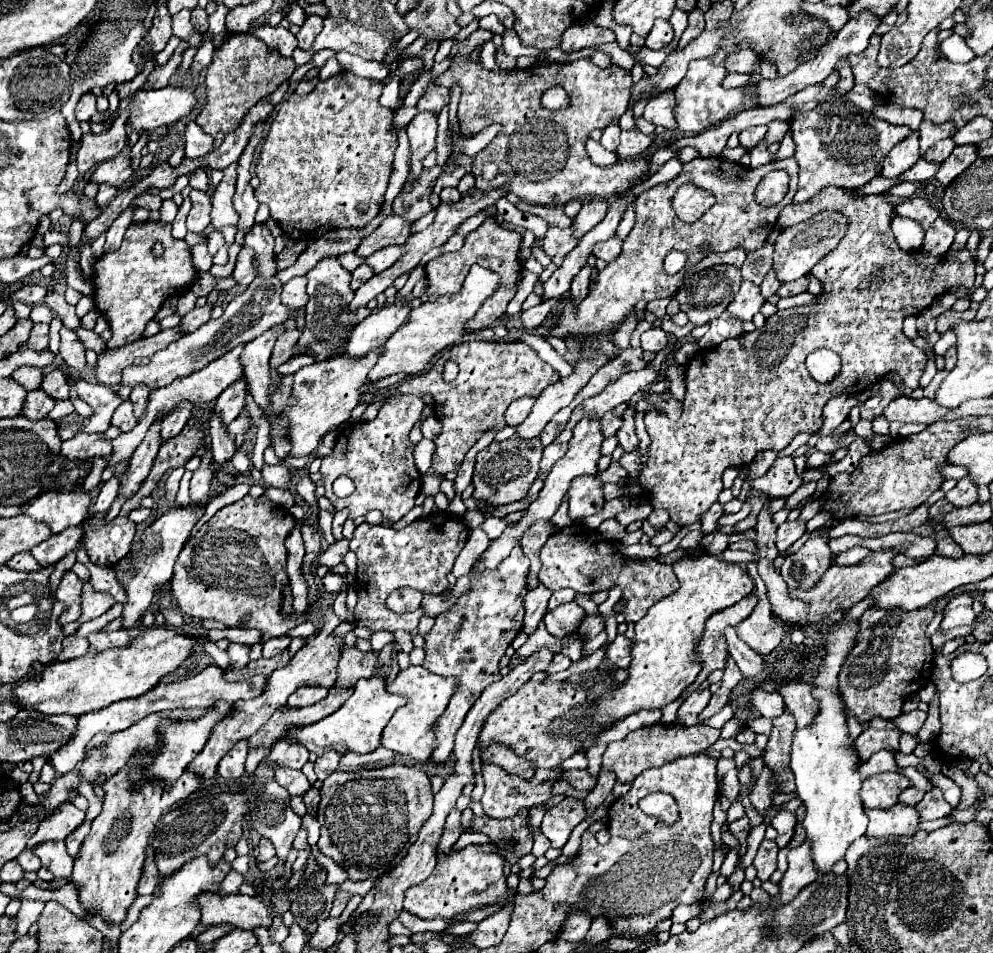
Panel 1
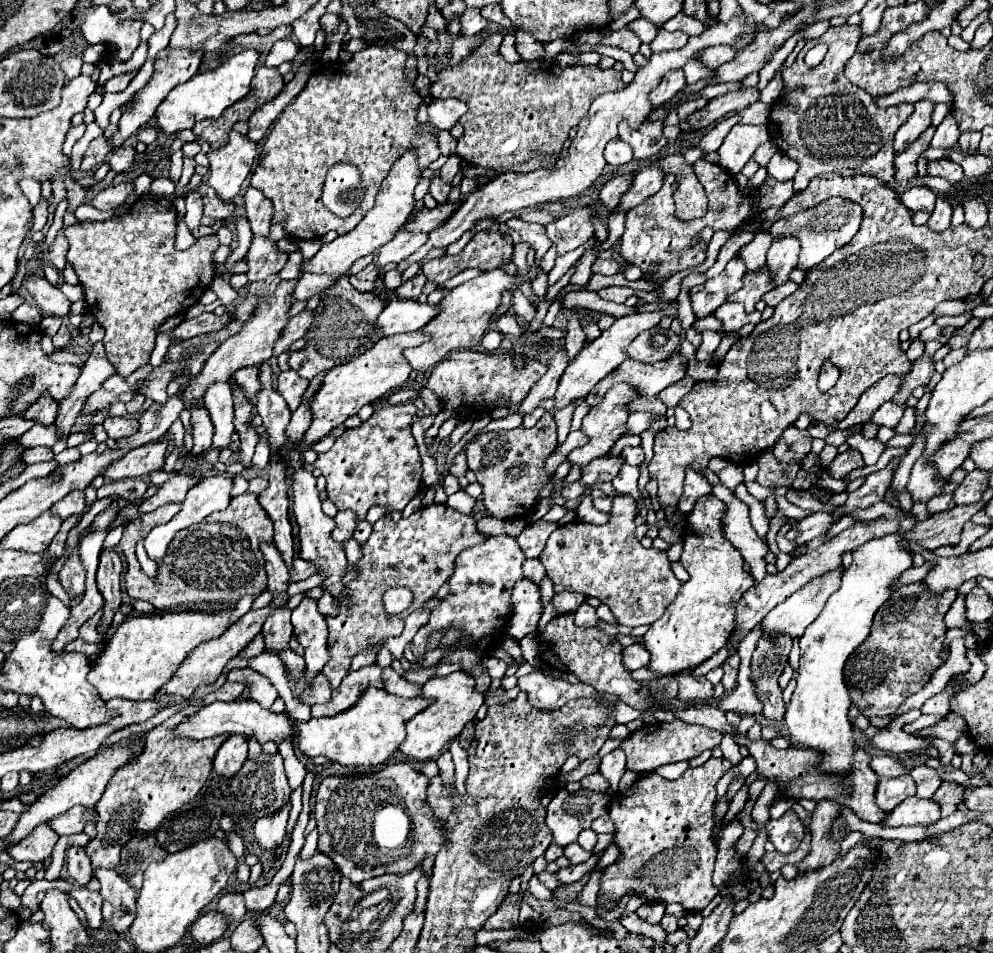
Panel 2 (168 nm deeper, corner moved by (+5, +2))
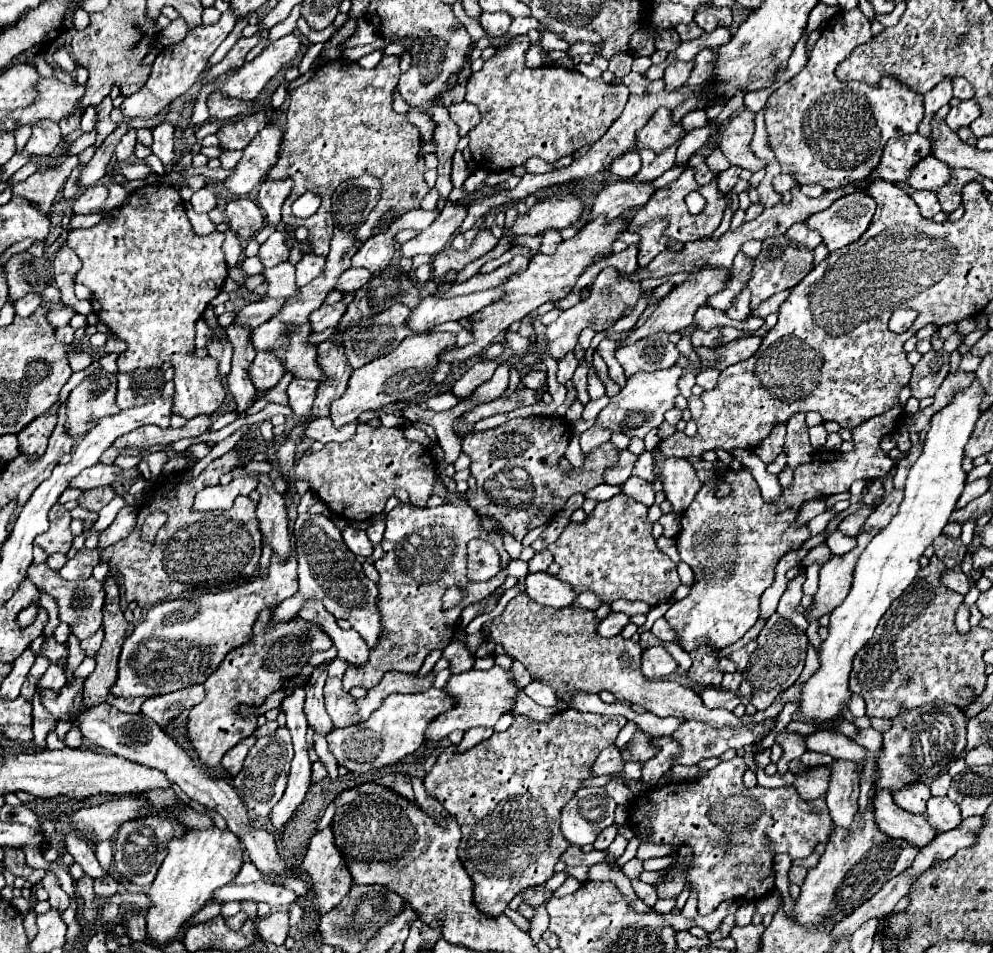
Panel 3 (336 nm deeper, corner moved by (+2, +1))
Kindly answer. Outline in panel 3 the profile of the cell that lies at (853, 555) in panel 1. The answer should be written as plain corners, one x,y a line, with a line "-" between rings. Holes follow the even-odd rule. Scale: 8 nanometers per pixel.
837,529
828,537
825,544
829,547
833,555
841,556
856,546
856,538
844,535

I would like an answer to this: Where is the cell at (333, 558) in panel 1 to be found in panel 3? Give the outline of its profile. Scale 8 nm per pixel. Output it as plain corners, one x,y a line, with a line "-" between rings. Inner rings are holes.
273,553
265,575
259,573
235,589
175,599
151,607
123,643
113,697
155,697
205,683
229,651
251,641
253,623
257,621
259,611
263,607
279,605
293,597
295,591
297,563
291,563
291,557
287,561
279,559

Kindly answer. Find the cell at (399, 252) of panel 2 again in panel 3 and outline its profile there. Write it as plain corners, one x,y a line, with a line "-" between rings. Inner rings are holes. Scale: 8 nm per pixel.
447,201
441,215
433,221
433,225
425,231
421,231
415,239
401,245
403,257
415,257
415,255
437,255
449,239
453,239
459,233
461,223
467,217
465,205
455,205

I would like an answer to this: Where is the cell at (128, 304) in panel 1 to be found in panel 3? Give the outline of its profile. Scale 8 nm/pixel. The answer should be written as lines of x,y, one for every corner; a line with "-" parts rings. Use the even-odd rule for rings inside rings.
167,183
143,185
135,189
117,209
91,229
75,229
67,237
67,245
79,255
83,267
75,277
77,283
93,291
93,311
115,337
127,341
129,349
119,355
119,371
135,371
139,367
161,367
165,361
179,369
179,381
174,384
175,415
193,419
197,415
215,415
225,399
225,383
217,373
215,361
201,361
195,357
195,323
203,317
211,299
217,297
227,279
227,265
223,261
221,243
225,235
215,231
199,237
193,233
185,215
185,205
179,191

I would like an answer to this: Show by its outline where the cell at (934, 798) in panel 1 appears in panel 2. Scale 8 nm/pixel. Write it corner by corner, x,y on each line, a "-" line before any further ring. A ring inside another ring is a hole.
944,782
932,796
932,800
940,806
942,816
950,816
956,810
956,804
962,800
964,786
954,784
954,782

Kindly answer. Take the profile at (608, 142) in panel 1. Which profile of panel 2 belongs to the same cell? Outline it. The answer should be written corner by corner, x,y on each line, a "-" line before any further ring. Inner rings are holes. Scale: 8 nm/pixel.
616,138
616,140
608,142
608,146
604,150
604,158
610,166
622,166
632,160
632,148
626,142
622,142
620,138

